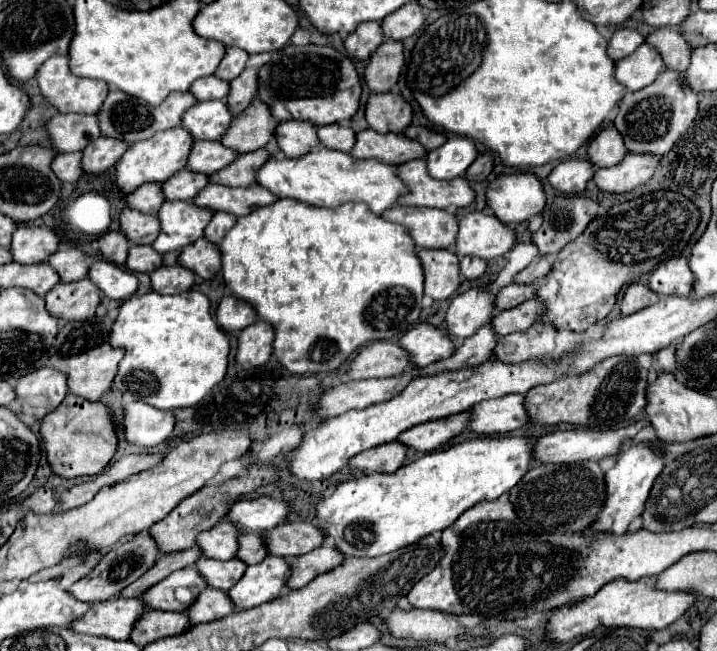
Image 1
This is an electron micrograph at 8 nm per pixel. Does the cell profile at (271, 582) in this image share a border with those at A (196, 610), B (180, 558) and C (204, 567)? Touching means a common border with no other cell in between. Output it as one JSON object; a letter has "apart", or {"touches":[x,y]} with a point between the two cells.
{"A":{"touches":[230,600]},"B":"apart","C":{"touches":[238,579]}}

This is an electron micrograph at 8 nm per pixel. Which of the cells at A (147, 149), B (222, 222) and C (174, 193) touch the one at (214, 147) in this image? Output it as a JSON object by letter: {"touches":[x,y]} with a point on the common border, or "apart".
{"A":{"touches":[188,154]},"B":"apart","C":{"touches":[196,172]}}

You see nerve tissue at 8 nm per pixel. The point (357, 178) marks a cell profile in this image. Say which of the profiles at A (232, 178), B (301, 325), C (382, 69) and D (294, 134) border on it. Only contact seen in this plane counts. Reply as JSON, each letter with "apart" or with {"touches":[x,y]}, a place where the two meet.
{"A":{"touches":[258,168]},"B":{"touches":[331,207]},"C":"apart","D":{"touches":[302,154]}}

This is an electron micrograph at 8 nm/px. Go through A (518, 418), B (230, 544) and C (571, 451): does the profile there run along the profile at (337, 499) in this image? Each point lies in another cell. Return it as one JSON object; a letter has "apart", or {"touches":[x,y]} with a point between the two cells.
{"A":{"touches":[493,435]},"B":"apart","C":{"touches":[534,451]}}

